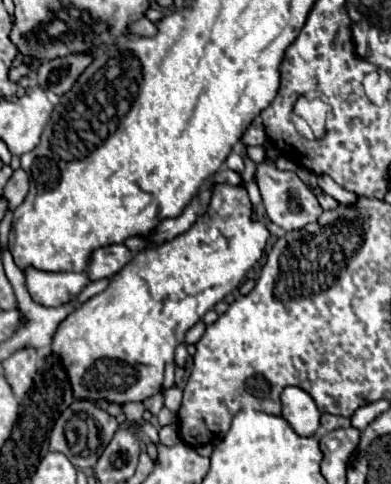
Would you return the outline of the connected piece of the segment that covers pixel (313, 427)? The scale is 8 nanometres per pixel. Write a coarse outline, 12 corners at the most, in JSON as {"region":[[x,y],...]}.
{"region":[[299,387],[281,393],[283,419],[301,437],[319,431],[319,409]]}

